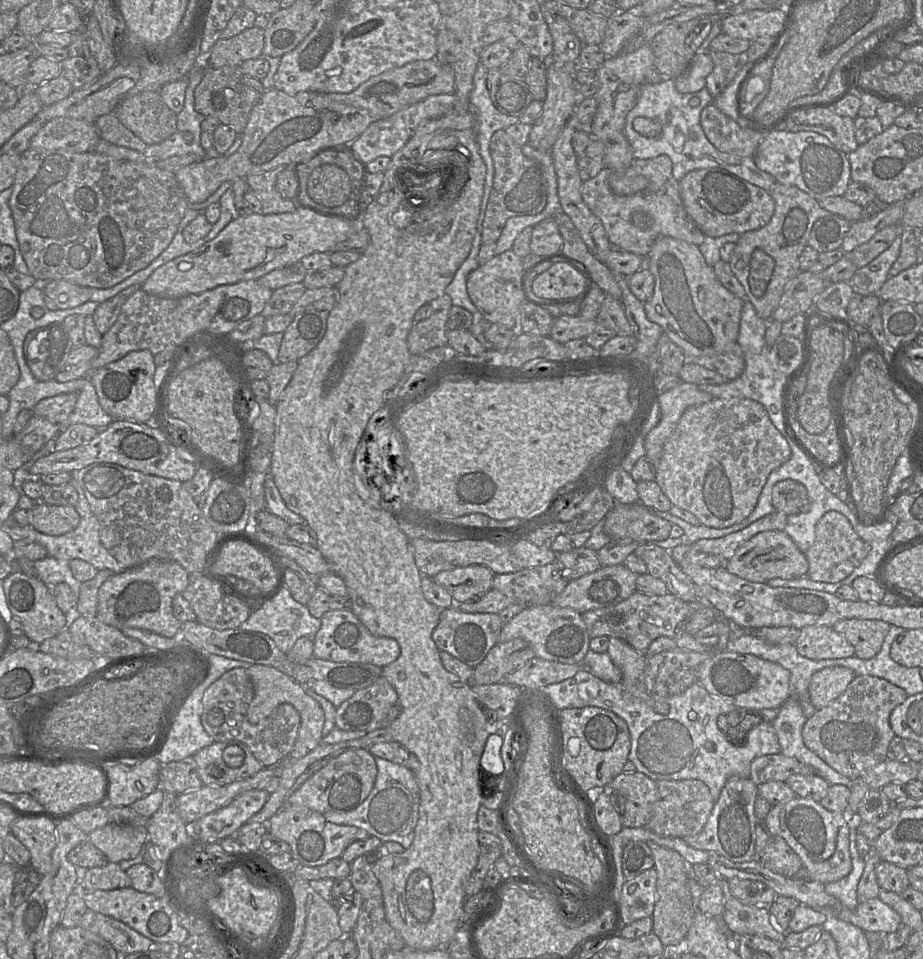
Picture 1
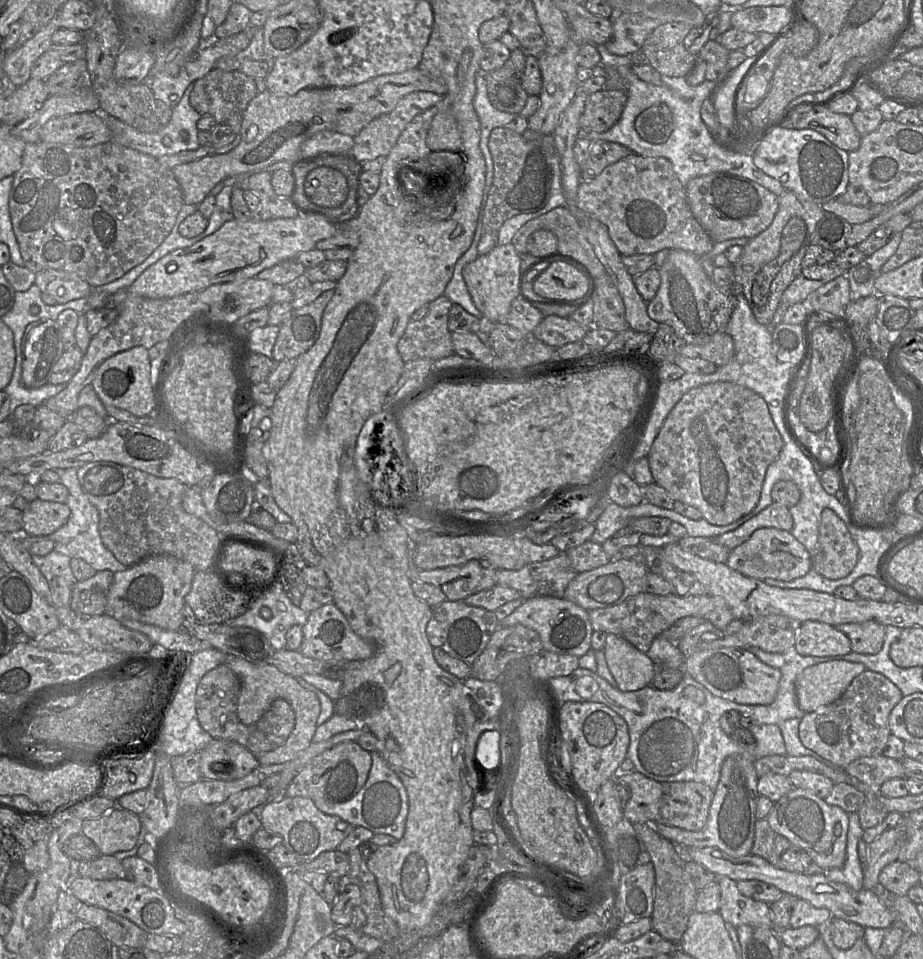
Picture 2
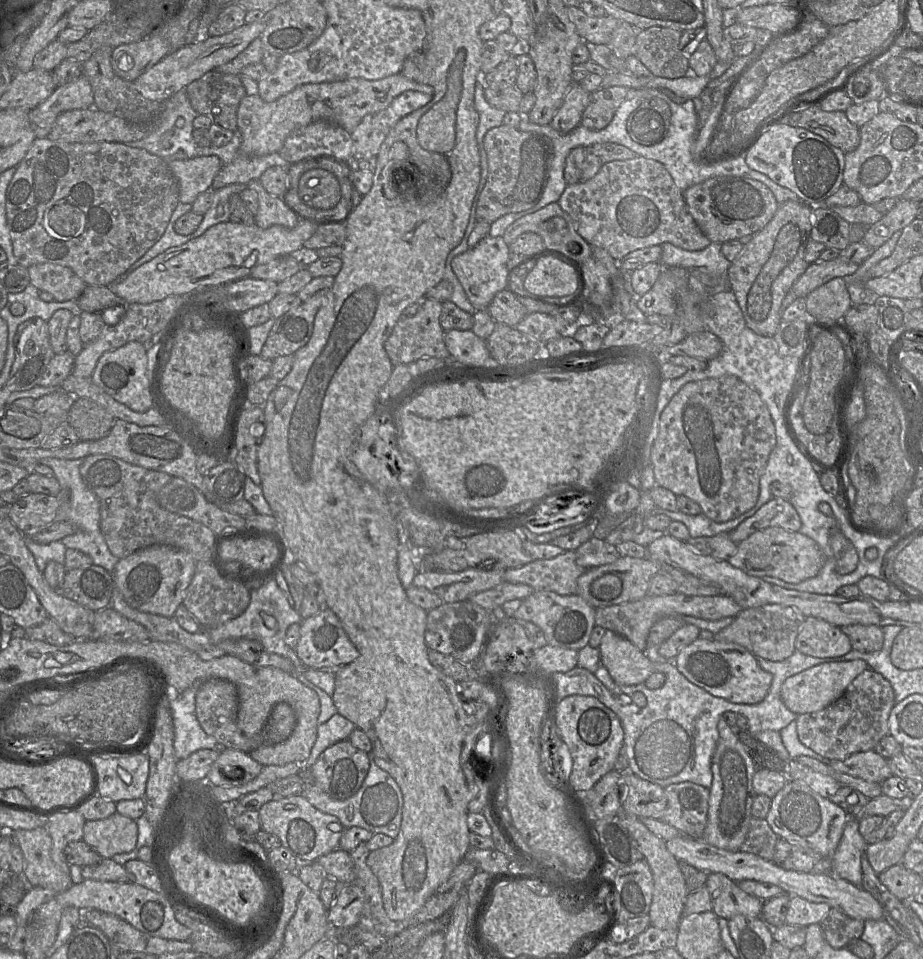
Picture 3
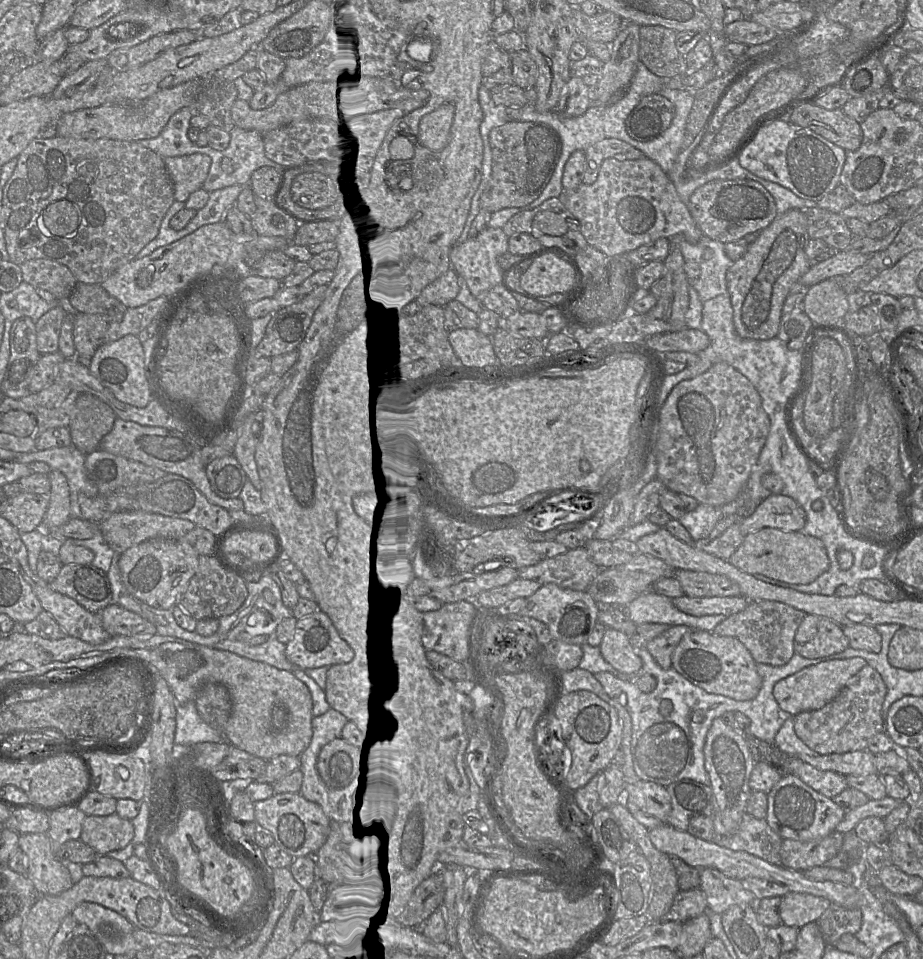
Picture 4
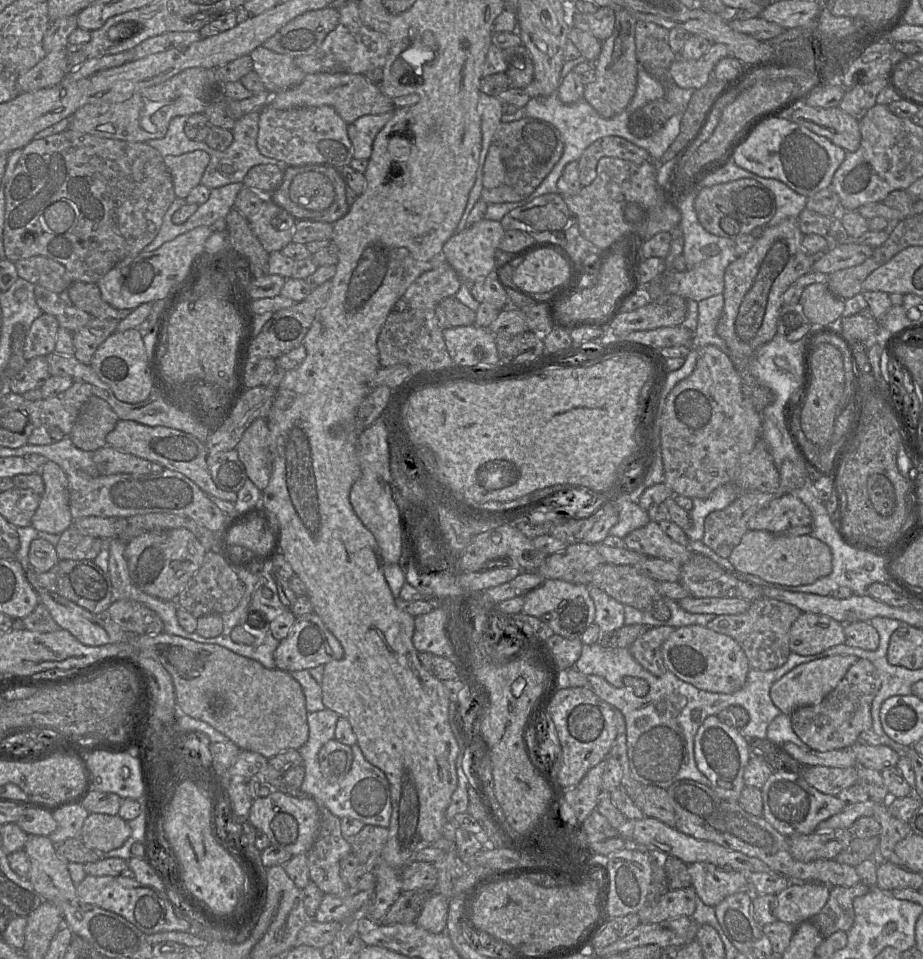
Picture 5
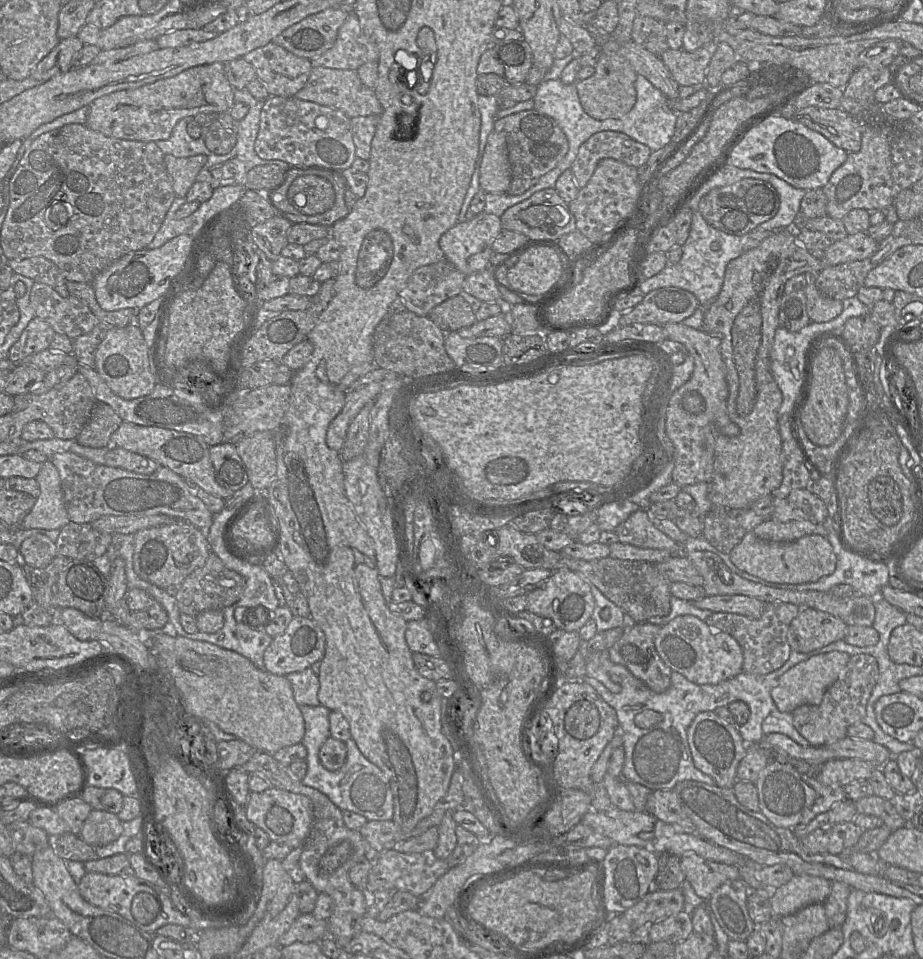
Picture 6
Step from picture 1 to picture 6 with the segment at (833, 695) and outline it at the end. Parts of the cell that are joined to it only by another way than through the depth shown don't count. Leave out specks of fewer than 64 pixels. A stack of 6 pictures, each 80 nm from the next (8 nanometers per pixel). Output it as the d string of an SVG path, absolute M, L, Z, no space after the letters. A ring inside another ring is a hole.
M831 651L814 655L799 662L787 670L779 679L778 684L771 690L771 697L782 713L792 713L801 705L818 705L825 691L837 680L850 660L845 652Z

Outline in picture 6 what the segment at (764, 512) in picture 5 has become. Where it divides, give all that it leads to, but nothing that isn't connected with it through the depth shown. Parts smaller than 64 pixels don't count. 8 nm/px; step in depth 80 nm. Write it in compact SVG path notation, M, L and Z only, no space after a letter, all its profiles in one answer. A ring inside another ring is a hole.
M810 487L794 489L775 506L770 518L780 522L807 520L824 523L828 519L828 506Z

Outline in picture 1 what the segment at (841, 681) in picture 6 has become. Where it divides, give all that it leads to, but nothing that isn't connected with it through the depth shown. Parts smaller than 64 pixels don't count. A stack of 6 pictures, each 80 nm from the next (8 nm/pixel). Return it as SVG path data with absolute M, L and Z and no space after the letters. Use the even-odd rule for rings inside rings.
M857 675L843 694L807 719L802 729L803 742L838 773L852 780L858 780L865 771L887 759L888 746L896 736L890 726L890 715L907 697L905 690L885 679Z

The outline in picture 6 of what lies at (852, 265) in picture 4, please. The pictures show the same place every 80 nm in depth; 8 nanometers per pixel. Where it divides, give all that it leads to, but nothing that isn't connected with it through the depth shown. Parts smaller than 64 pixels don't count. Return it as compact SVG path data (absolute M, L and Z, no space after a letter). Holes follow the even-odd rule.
M866 232L848 234L845 238L834 241L825 250L824 259L829 266L864 260L876 252L878 244Z

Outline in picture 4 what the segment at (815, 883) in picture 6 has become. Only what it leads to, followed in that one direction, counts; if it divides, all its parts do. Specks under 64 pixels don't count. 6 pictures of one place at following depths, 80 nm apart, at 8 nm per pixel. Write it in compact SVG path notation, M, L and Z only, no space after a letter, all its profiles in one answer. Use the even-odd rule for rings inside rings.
M789 891L780 904L782 924L800 929L810 922L816 922L830 903L823 897Z

